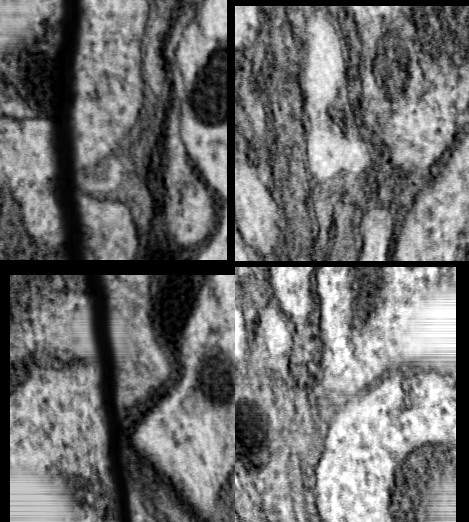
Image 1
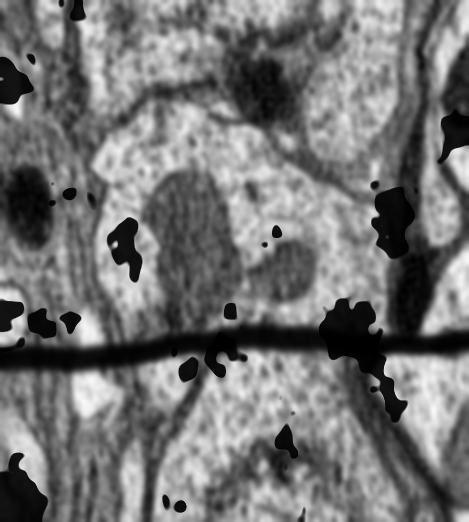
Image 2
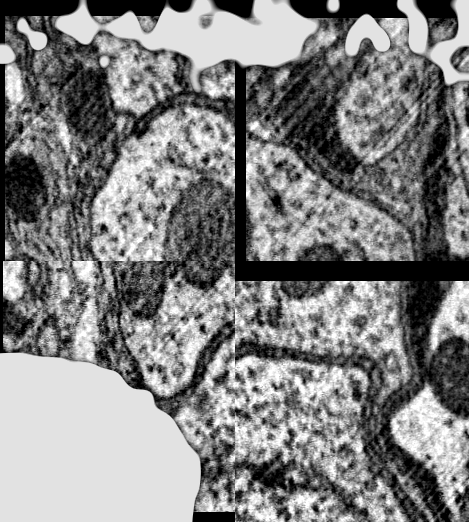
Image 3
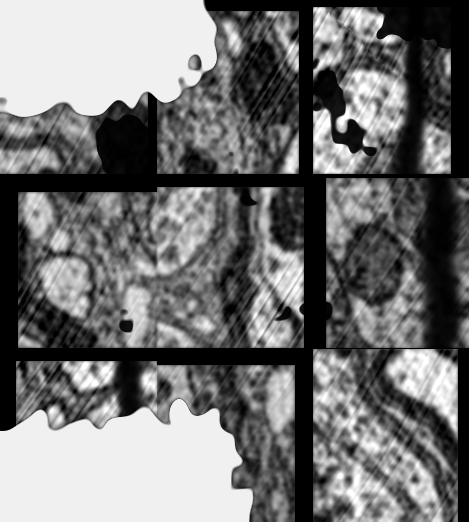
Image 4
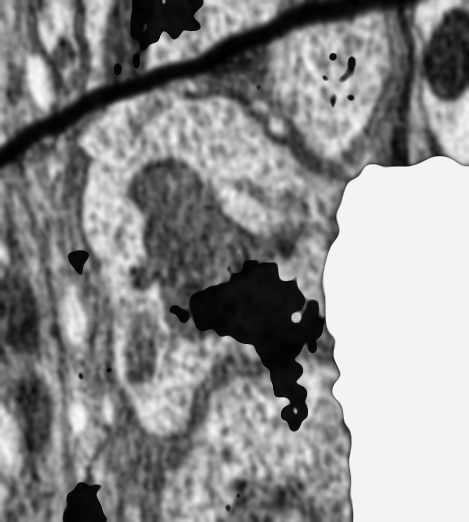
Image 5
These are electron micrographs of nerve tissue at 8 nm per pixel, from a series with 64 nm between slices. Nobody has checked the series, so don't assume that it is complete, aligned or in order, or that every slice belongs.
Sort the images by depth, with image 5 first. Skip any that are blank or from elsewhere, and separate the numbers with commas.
5, 1, 2, 3, 4

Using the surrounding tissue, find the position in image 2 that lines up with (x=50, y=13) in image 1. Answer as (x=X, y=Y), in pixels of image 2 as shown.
(x=253, y=14)

